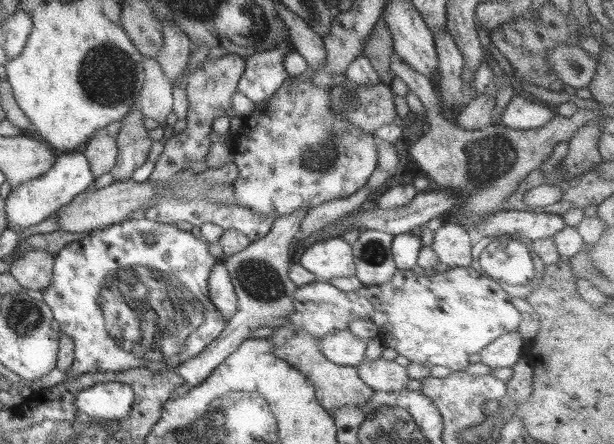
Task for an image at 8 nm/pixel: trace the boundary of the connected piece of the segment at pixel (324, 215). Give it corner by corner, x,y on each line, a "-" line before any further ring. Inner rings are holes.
365,185
353,193
352,196
311,206
305,217
302,217
300,221
300,230
305,236
322,231
324,227
334,221
339,221
346,215
360,209
361,204
371,196
370,187

